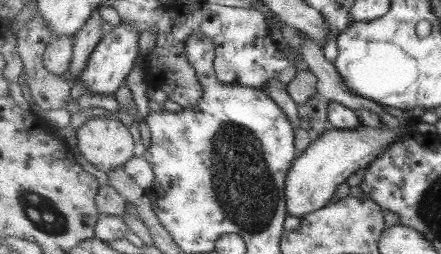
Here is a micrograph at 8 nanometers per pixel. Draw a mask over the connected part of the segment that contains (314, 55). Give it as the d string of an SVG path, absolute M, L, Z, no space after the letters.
M306 40L300 52L303 55L303 61L309 67L309 71L318 77L318 96L346 105L346 107L350 107L355 112L362 108L368 109L368 111L372 111L372 113L377 113L378 115L384 113L382 105L376 103L376 101L372 101L370 98L365 98L354 93L346 85L336 65L333 65L325 57L325 51L320 48L318 42Z

